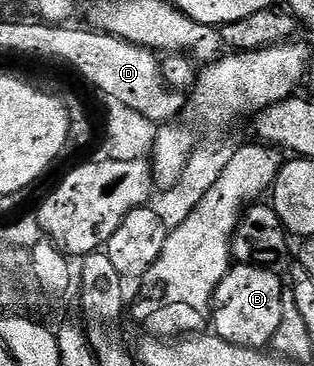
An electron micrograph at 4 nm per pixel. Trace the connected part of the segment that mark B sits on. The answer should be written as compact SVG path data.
M232 265L221 284L217 284L215 299L209 307L209 319L218 338L250 350L270 347L281 324L281 296L285 289L284 279L282 282L275 274L278 273L266 266Z

